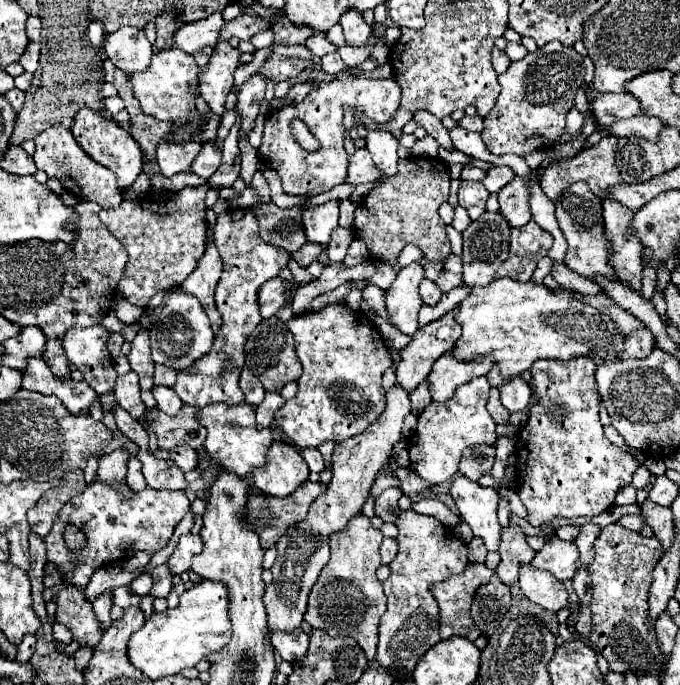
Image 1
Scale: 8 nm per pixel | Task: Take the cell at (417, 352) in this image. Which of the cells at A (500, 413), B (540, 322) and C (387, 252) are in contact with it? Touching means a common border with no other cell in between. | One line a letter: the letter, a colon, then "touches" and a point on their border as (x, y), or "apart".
A: apart
B: touches (460, 329)
C: apart

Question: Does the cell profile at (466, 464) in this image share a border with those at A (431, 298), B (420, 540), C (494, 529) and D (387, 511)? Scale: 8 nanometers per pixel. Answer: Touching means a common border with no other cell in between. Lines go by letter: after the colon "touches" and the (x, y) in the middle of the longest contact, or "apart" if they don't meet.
A: apart
B: apart
C: touches (468, 477)
D: apart

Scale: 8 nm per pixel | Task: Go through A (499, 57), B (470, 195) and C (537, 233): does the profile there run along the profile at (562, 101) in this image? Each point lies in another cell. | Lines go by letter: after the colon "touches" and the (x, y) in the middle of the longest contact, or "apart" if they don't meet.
A: touches (506, 69)
B: apart
C: apart

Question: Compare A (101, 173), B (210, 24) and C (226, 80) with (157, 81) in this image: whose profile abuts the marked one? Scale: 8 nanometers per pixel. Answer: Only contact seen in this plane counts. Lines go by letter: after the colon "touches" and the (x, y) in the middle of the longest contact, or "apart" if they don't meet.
A: apart
B: touches (182, 50)
C: touches (198, 83)

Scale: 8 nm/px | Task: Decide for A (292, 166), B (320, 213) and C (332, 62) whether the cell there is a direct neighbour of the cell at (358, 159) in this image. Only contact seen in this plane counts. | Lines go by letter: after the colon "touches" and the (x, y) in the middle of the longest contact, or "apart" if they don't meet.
A: touches (347, 168)
B: apart
C: apart

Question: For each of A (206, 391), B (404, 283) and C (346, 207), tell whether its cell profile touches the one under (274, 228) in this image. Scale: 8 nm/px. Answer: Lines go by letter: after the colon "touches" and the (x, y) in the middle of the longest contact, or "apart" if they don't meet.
A: touches (263, 238)
B: apart
C: apart

